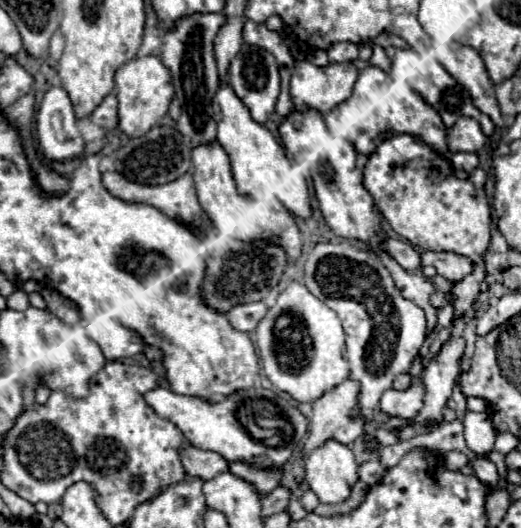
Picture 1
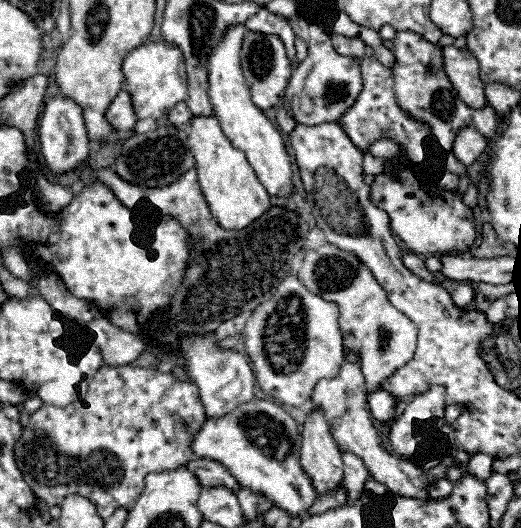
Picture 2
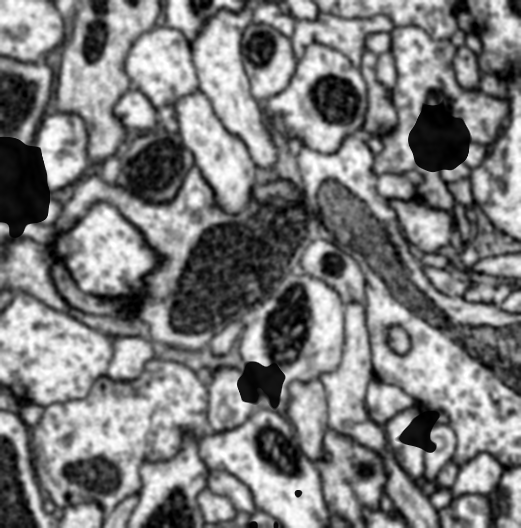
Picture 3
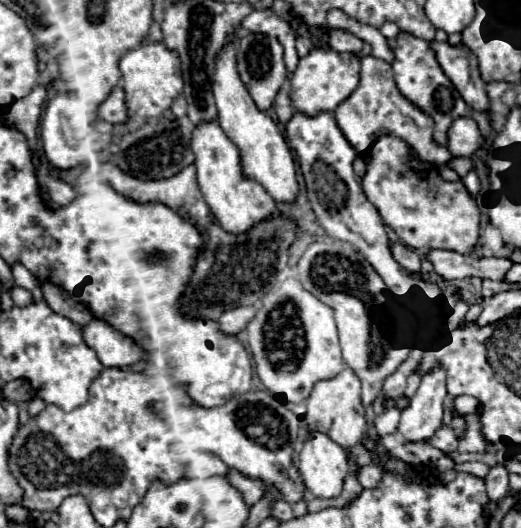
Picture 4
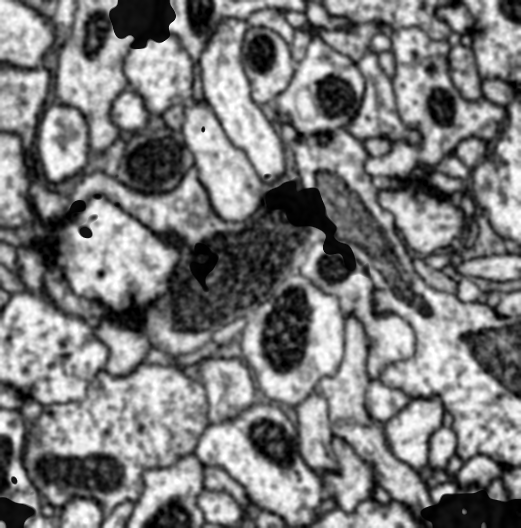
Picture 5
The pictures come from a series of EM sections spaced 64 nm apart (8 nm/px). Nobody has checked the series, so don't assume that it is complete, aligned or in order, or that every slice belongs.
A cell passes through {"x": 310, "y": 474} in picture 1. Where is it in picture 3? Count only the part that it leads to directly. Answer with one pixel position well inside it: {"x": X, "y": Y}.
{"x": 308, "y": 405}

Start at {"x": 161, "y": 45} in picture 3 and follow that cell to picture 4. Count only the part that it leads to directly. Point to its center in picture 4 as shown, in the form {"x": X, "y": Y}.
{"x": 153, "y": 76}

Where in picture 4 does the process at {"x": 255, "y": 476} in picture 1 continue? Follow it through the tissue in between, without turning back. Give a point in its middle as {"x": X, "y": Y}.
{"x": 252, "y": 492}

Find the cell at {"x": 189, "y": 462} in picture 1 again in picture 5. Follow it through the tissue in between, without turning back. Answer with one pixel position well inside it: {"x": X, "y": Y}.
{"x": 217, "y": 480}

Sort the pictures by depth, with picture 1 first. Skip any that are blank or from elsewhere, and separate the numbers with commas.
1, 4, 2, 5, 3

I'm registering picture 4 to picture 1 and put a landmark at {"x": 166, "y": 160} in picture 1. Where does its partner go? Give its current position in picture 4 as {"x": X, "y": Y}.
{"x": 170, "y": 152}

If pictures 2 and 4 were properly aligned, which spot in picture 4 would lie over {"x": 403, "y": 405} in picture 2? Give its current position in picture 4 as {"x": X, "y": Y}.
{"x": 402, "y": 401}

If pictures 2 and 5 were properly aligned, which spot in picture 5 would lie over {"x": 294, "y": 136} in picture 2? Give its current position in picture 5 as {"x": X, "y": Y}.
{"x": 294, "y": 136}

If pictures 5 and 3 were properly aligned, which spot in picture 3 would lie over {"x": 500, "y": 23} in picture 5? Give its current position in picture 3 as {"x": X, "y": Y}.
{"x": 500, "y": 23}

